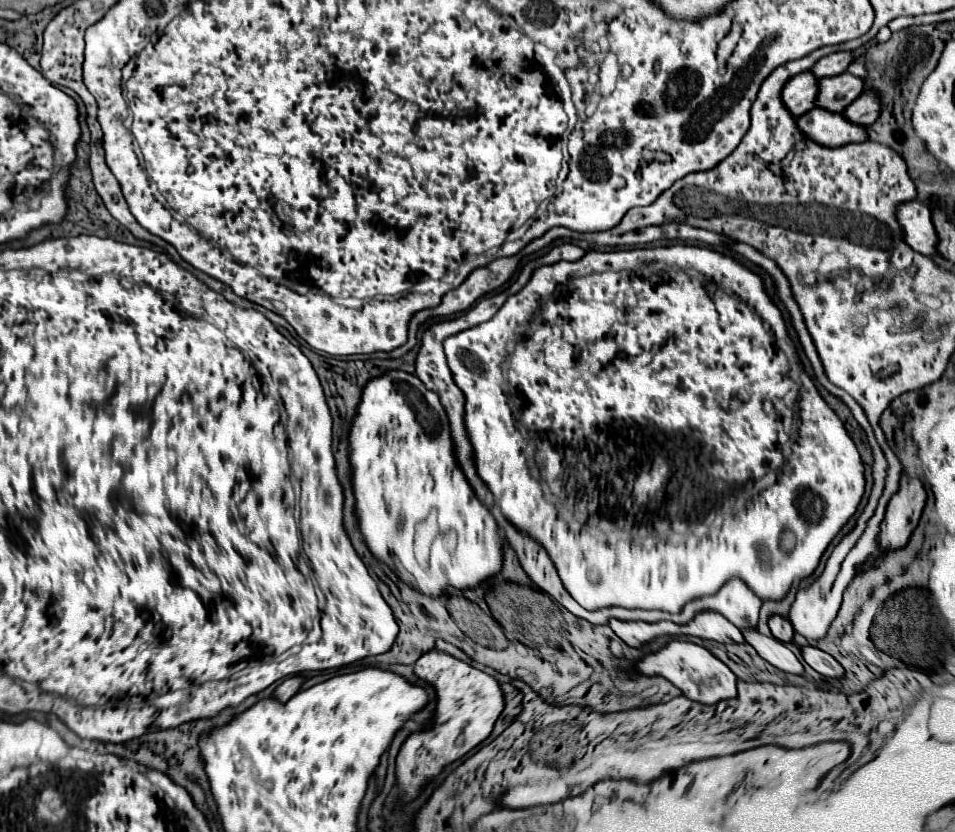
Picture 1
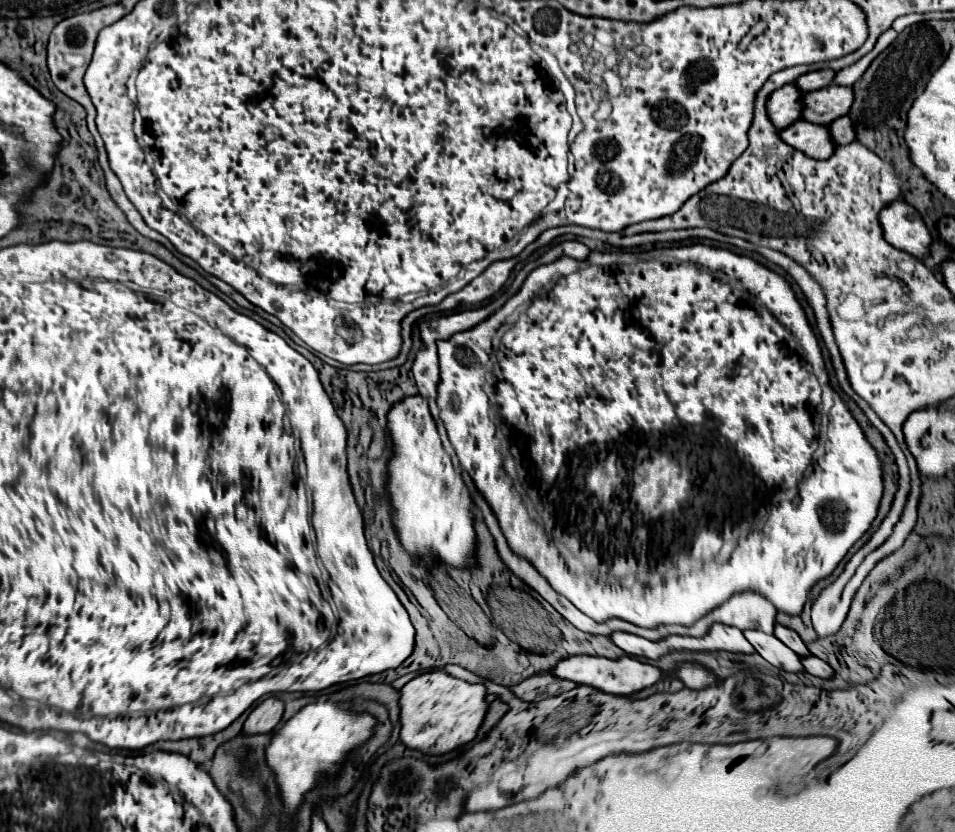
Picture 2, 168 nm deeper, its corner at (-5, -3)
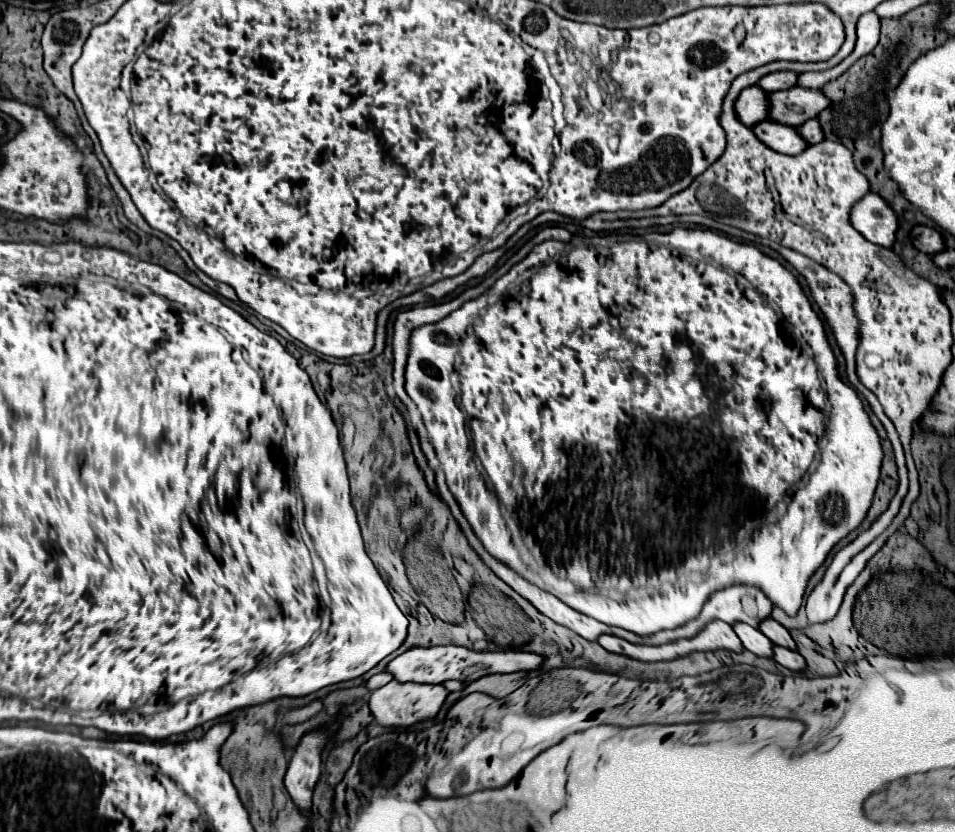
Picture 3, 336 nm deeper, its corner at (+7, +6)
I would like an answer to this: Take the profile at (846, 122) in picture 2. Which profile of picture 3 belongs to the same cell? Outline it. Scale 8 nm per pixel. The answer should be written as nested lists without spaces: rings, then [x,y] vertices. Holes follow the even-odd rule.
[[[812,118],[812,120],[808,120],[804,126],[800,126],[798,132],[800,132],[800,136],[804,136],[804,140],[808,140],[810,146],[812,146],[812,144],[818,144],[818,142],[824,140],[824,134],[822,134],[820,124],[818,124],[816,118]]]

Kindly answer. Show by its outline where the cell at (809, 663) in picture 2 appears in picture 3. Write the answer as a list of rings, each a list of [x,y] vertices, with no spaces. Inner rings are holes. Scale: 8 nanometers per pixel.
[[[774,646],[772,650],[774,650],[774,656],[772,656],[772,658],[774,658],[780,666],[790,668],[790,670],[804,670],[806,662],[804,662],[804,658],[802,658],[798,652],[788,650],[788,648],[782,648],[782,646]]]

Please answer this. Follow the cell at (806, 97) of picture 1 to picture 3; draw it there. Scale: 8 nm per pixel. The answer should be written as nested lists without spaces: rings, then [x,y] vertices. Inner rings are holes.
[[[750,86],[750,88],[744,88],[740,92],[740,96],[736,98],[736,116],[738,120],[752,128],[754,124],[766,120],[766,114],[768,114],[768,94],[764,90],[760,90],[758,86]]]

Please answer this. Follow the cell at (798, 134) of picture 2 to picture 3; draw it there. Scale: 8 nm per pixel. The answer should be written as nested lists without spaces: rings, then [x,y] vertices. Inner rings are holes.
[[[764,120],[756,126],[752,126],[752,132],[756,134],[756,138],[762,144],[766,144],[768,148],[772,148],[774,152],[780,152],[780,154],[788,154],[788,156],[800,154],[808,146],[796,128],[776,124],[772,120]]]

